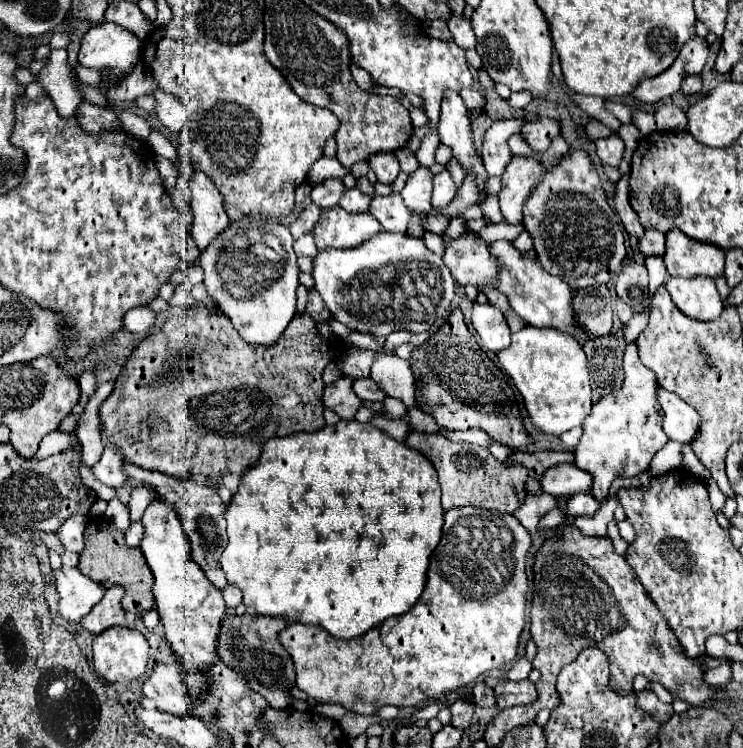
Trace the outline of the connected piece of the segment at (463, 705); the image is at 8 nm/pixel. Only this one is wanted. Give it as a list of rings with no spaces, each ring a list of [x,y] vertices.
[[[458,700],[458,702],[454,702],[454,704],[450,706],[450,712],[452,712],[452,720],[450,720],[450,724],[452,724],[454,728],[464,730],[464,728],[468,728],[468,724],[470,724],[474,706],[468,704],[468,702],[464,702],[464,700]]]

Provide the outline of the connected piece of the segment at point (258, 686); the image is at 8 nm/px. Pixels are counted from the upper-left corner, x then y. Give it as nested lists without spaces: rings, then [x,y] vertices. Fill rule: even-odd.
[[[236,614],[236,616],[224,616],[224,622],[220,622],[220,634],[218,634],[218,650],[216,656],[236,670],[254,692],[266,698],[266,702],[276,708],[284,710],[288,708],[292,696],[290,688],[294,686],[294,664],[290,654],[280,646],[278,634],[286,628],[284,618],[272,618],[272,616],[258,616],[258,614]]]

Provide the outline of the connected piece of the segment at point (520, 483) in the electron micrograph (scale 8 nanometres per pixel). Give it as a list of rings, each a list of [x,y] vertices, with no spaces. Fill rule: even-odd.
[[[410,434],[406,444],[422,452],[438,470],[444,510],[470,504],[490,512],[512,514],[526,496],[524,482],[528,478],[528,470],[524,470],[524,466],[504,466],[484,446],[450,442],[440,434]]]

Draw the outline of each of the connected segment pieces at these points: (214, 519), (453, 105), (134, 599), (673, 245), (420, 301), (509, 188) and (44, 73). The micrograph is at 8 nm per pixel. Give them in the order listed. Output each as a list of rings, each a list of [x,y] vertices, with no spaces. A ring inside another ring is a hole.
[[[188,480],[186,482],[186,492],[178,496],[176,500],[176,494],[172,496],[166,496],[168,502],[174,502],[176,504],[176,510],[178,510],[178,516],[180,516],[180,522],[182,522],[182,530],[190,542],[190,548],[192,548],[192,560],[202,568],[202,572],[206,574],[206,578],[218,588],[222,590],[228,582],[226,582],[226,576],[220,568],[220,556],[226,548],[226,520],[224,520],[224,510],[226,506],[222,504],[218,492],[210,486],[200,486],[196,484],[194,480]]]
[[[452,90],[444,92],[438,134],[440,134],[440,142],[454,150],[454,156],[460,160],[464,170],[476,170],[476,178],[480,178],[480,190],[484,190],[484,180],[488,174],[484,174],[480,156],[474,152],[468,110],[462,98],[458,96],[458,92]]]
[[[96,518],[88,522],[84,530],[84,550],[80,552],[78,570],[86,576],[90,576],[94,582],[98,582],[104,588],[110,588],[110,584],[122,584],[125,590],[122,598],[122,608],[126,612],[142,614],[148,612],[154,604],[152,596],[152,572],[144,564],[144,556],[140,554],[140,548],[128,548],[124,544],[124,534],[104,518]]]
[[[680,230],[666,232],[666,252],[662,258],[670,276],[718,278],[724,274],[724,250],[692,242]]]
[[[380,232],[354,248],[320,250],[312,260],[312,278],[314,288],[318,288],[318,294],[336,320],[352,330],[374,336],[388,336],[394,330],[426,332],[446,318],[454,298],[454,282],[442,258],[430,252],[422,240],[408,238],[408,234]],[[416,262],[430,284],[420,286],[414,282],[414,276],[420,276],[414,270]],[[372,280],[380,282],[380,286],[372,288]],[[394,320],[400,320],[400,326],[392,328],[390,322]]]
[[[512,156],[510,164],[502,174],[502,190],[498,194],[504,222],[508,224],[522,222],[524,202],[528,200],[532,186],[540,182],[540,174],[544,174],[544,164],[540,164],[538,160]]]
[[[66,48],[51,50],[46,68],[38,72],[38,82],[44,86],[46,94],[52,98],[60,116],[64,118],[74,116],[78,106],[84,102],[82,92],[78,92],[74,70],[68,64]]]

